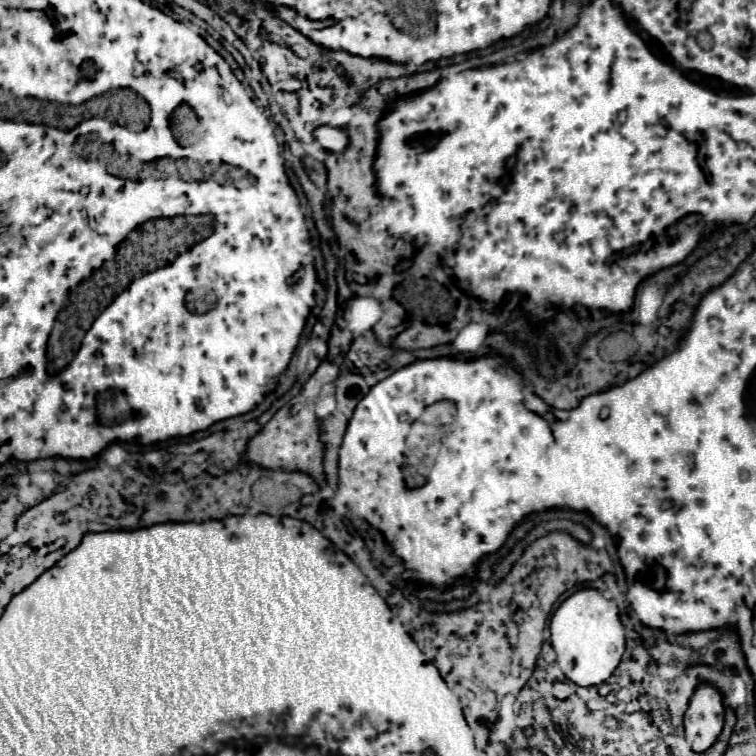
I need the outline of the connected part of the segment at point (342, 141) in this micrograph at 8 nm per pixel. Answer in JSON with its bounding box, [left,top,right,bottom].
[313,125,347,151]

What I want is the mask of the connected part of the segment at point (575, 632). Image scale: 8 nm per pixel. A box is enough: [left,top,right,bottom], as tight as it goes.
[549,589,625,687]

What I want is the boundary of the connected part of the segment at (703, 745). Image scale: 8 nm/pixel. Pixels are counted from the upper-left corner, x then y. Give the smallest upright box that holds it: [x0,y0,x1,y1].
[683,683,723,751]

